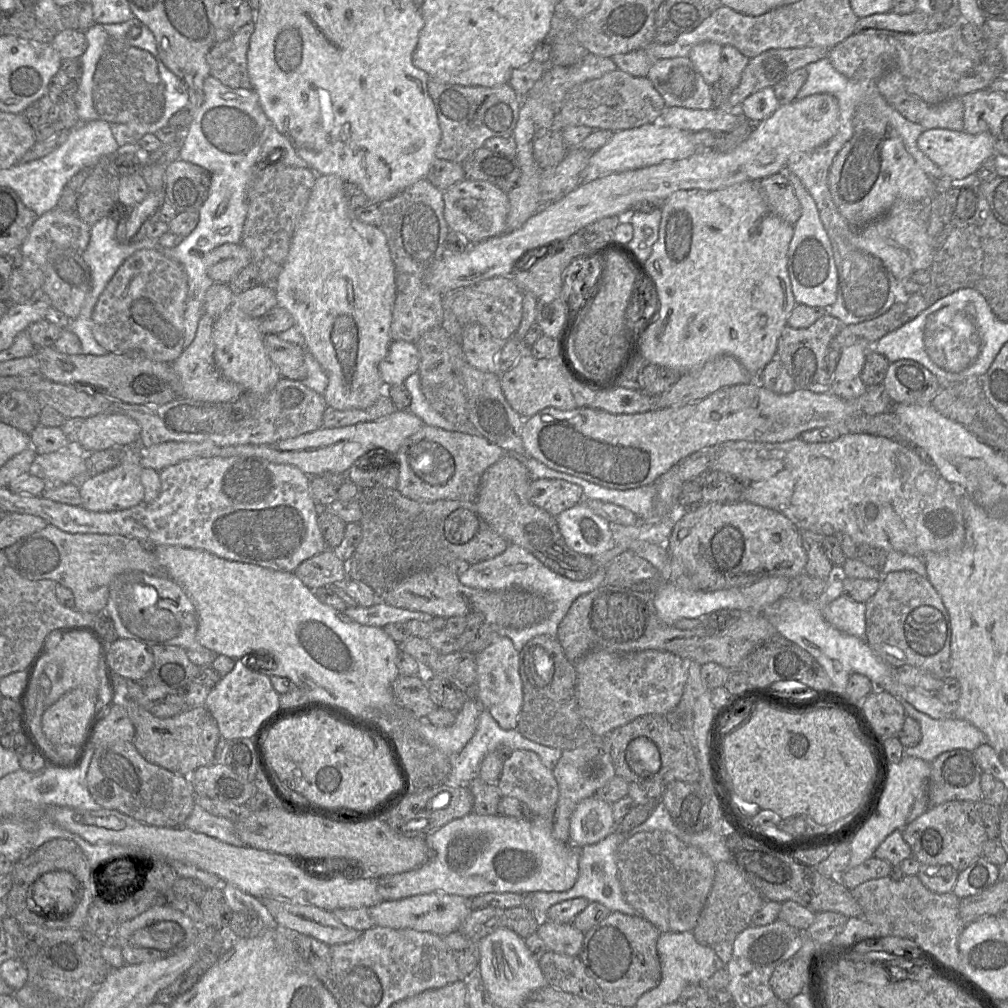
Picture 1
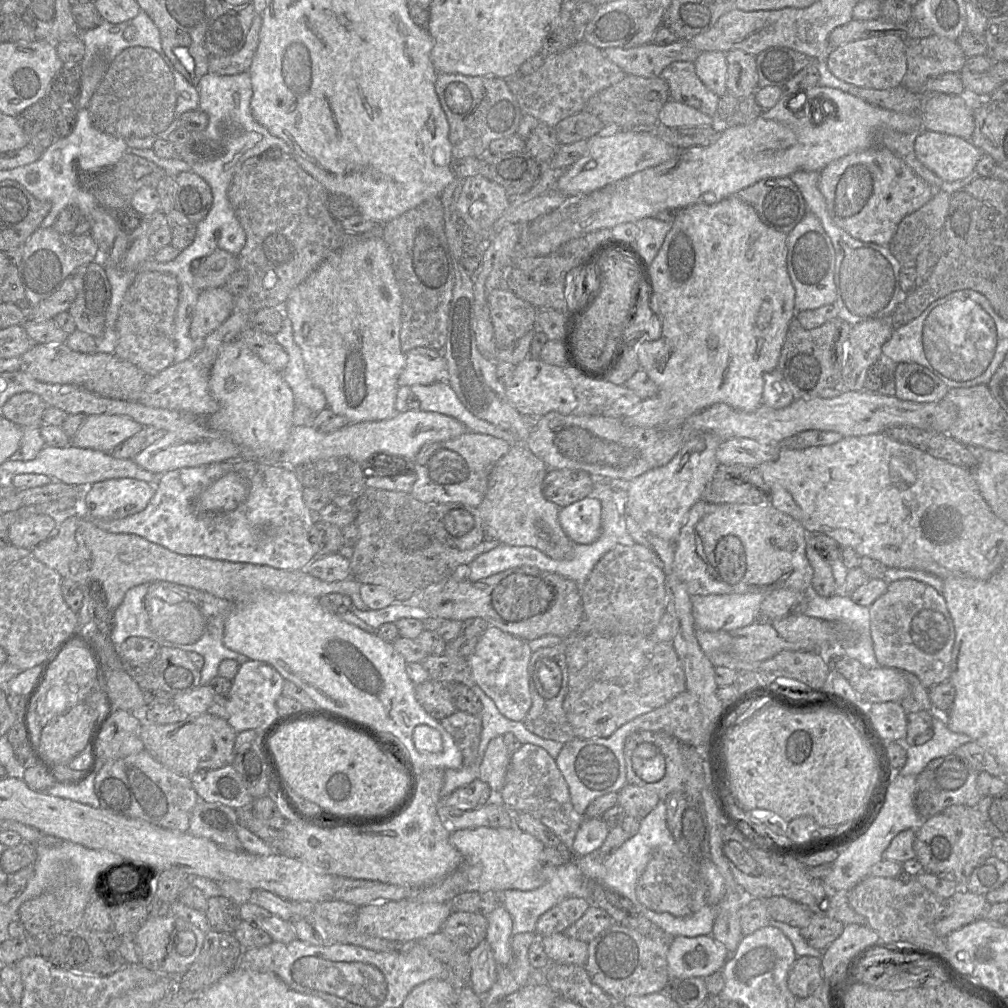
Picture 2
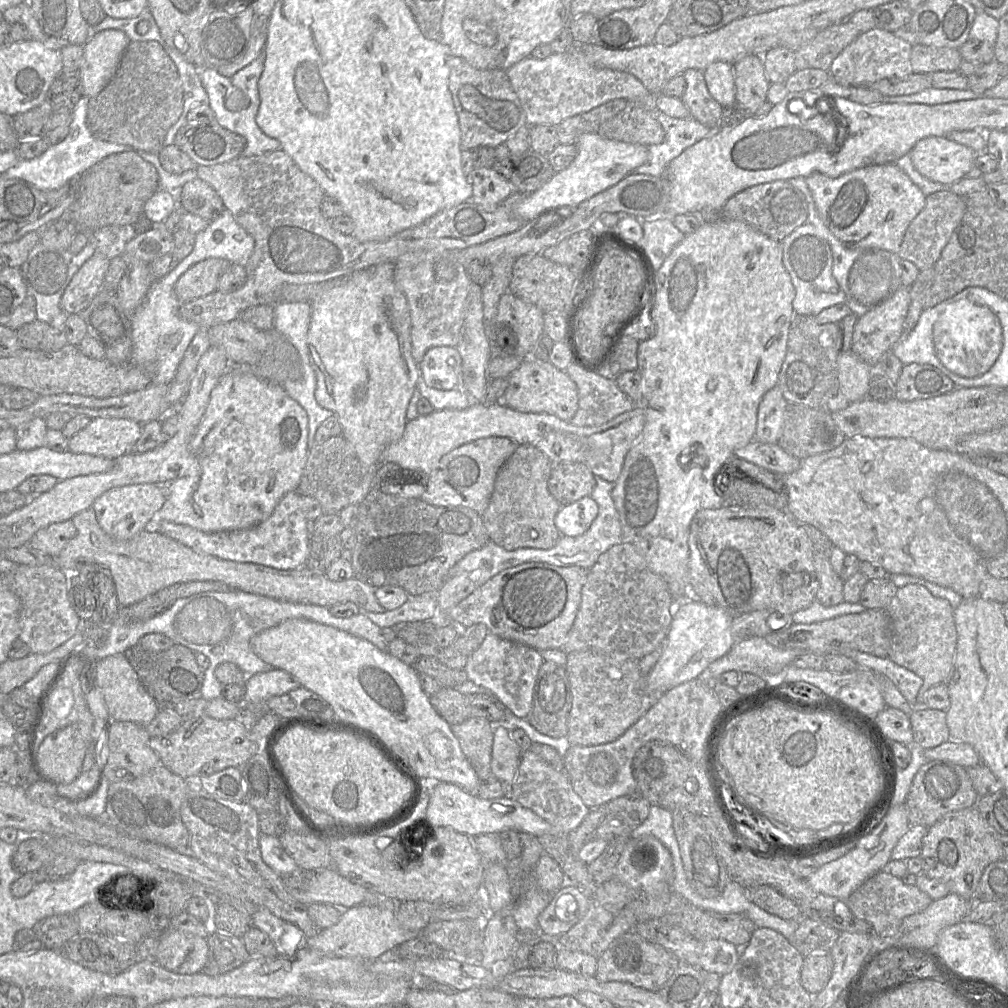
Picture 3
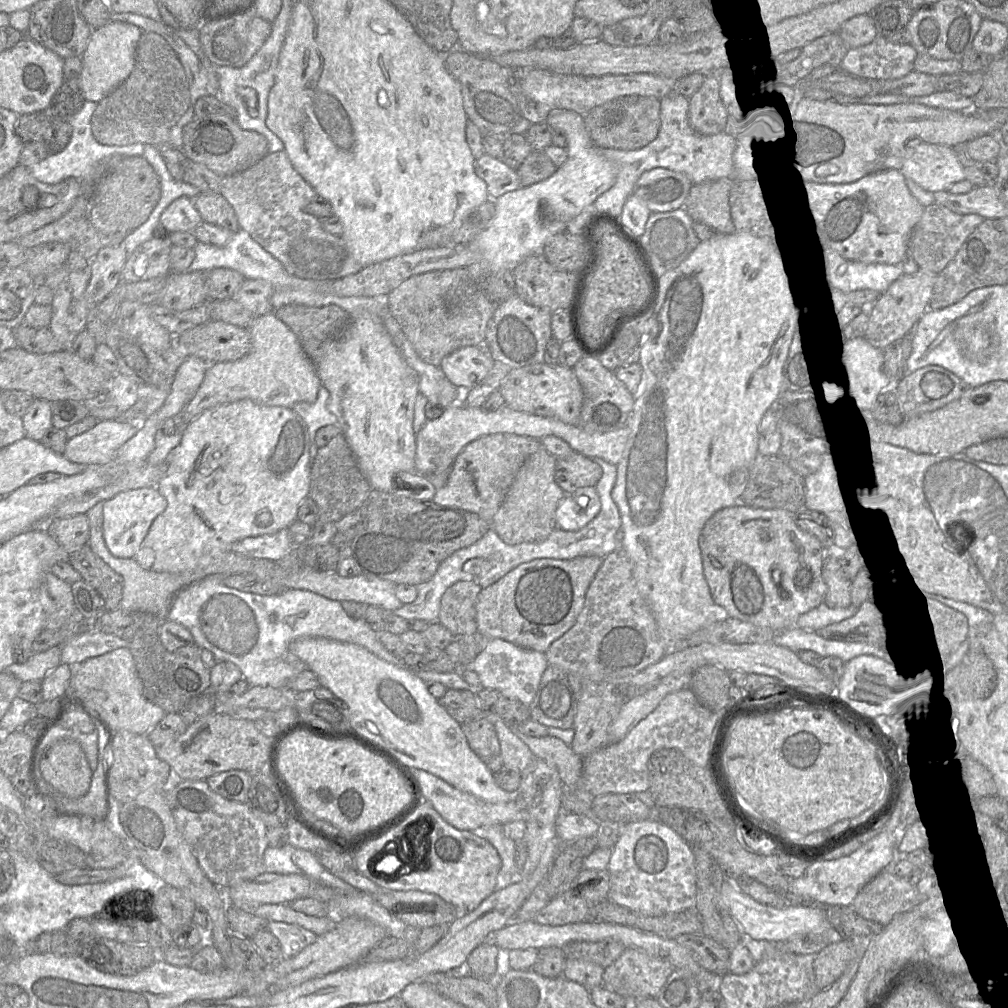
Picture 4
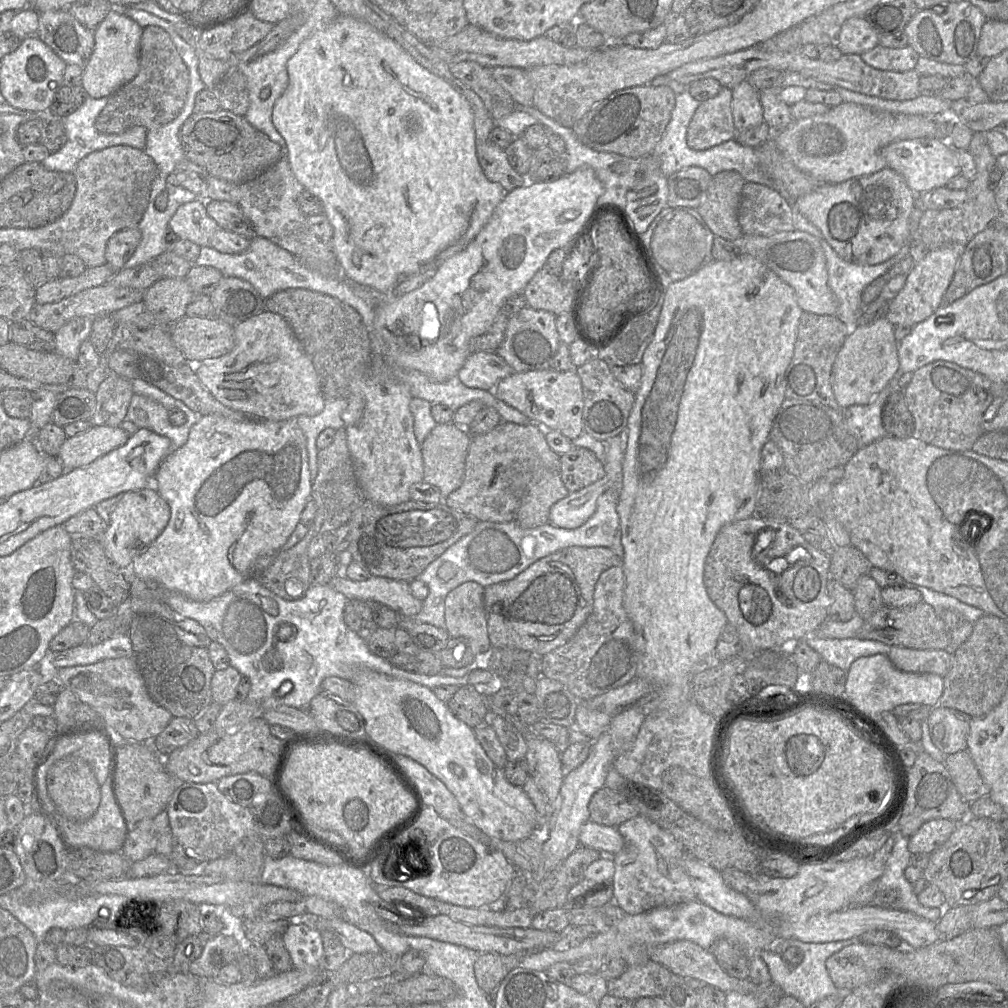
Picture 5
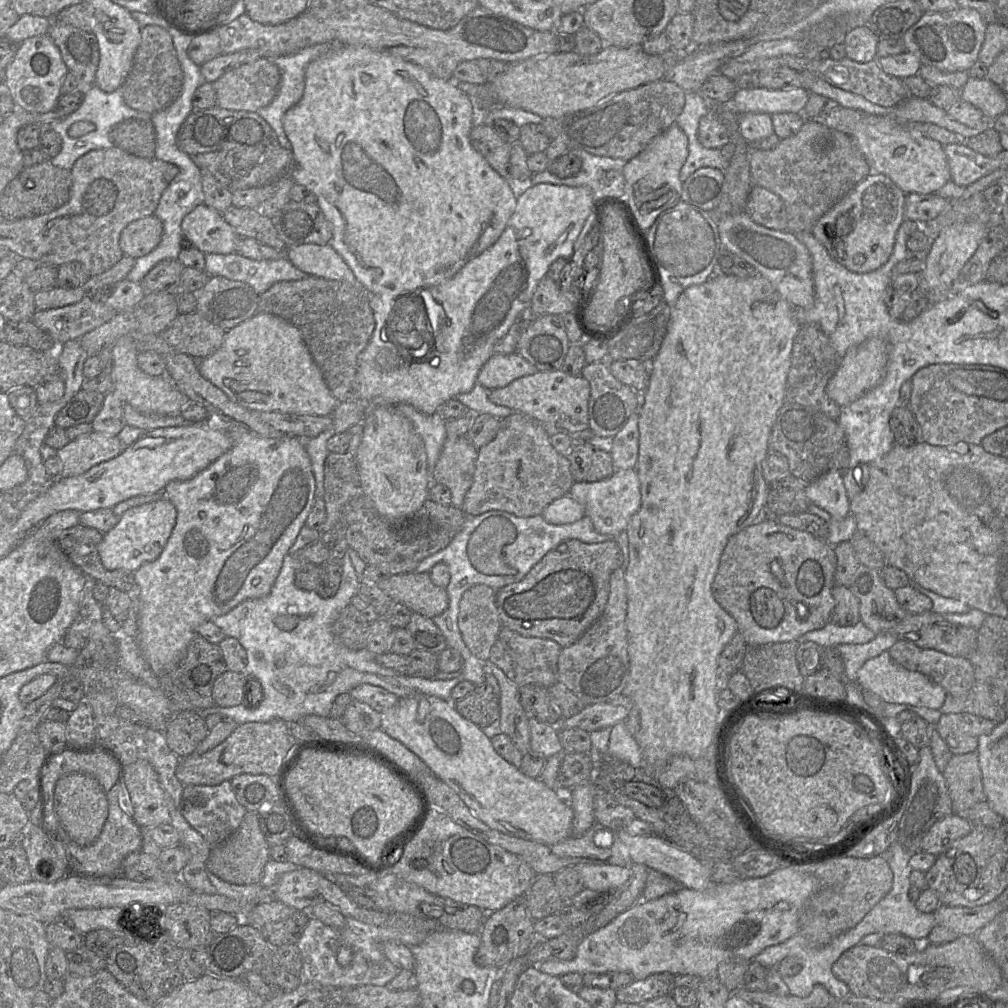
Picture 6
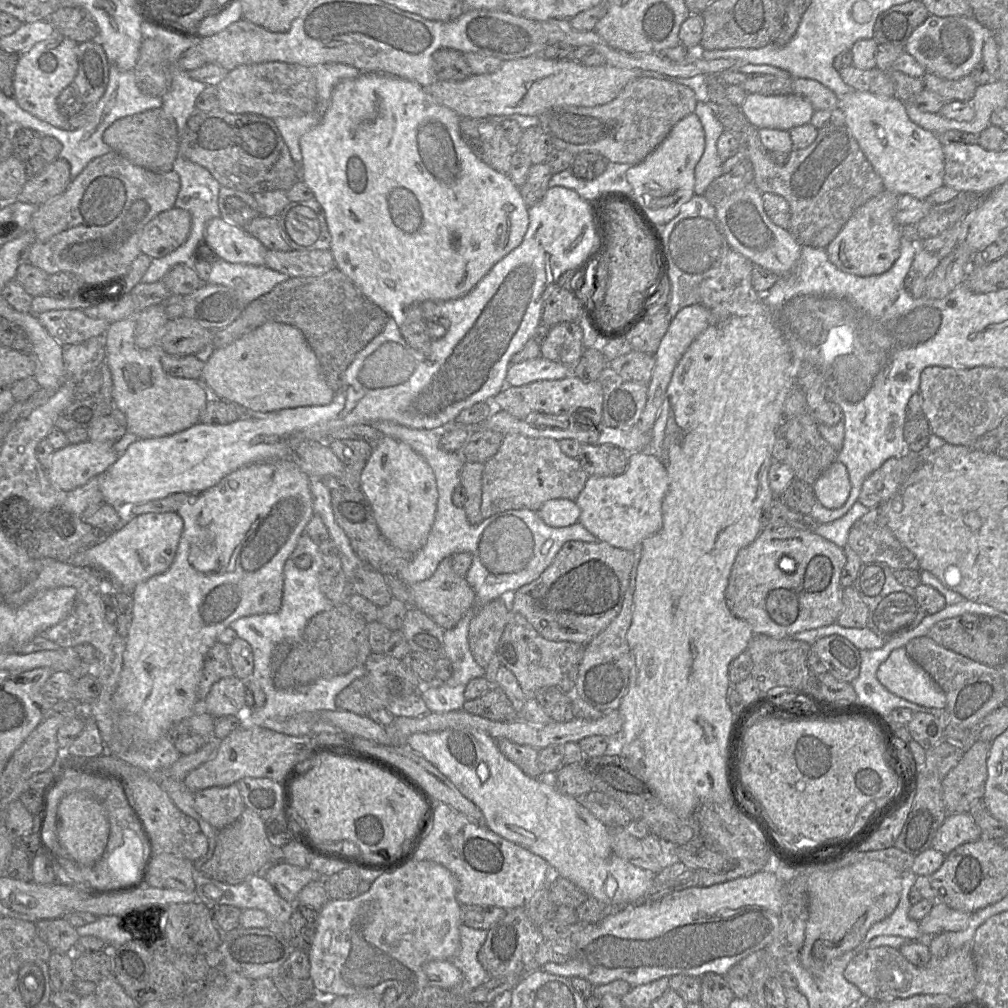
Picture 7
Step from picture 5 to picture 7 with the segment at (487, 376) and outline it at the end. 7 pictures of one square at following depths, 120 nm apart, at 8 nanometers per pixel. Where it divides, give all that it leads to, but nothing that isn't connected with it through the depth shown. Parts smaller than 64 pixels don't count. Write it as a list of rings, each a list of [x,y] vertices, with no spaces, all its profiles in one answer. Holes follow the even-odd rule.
[[[541,356],[511,364],[506,385],[521,386],[537,380],[562,379],[574,376],[573,367],[550,361]]]

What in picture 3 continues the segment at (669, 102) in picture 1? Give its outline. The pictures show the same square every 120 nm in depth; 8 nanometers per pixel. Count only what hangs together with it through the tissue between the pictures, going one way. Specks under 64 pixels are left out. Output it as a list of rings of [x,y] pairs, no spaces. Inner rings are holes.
[[[687,69],[684,71],[683,76],[686,85],[681,101],[689,109],[691,117],[708,128],[717,129],[723,107],[709,93],[703,71]]]

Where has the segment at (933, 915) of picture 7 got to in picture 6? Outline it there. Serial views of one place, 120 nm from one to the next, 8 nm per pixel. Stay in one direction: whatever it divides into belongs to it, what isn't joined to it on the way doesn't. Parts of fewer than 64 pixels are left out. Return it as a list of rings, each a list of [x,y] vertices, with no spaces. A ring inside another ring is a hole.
[[[994,900],[976,907],[939,905],[934,916],[936,925],[945,926],[958,935],[974,936],[1002,911],[1003,907]]]

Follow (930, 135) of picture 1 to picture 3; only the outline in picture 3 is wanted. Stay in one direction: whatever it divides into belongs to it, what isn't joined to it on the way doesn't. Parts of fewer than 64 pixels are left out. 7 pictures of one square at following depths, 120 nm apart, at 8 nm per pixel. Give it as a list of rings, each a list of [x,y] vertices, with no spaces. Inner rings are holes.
[[[944,136],[922,138],[910,154],[912,163],[920,174],[945,186],[967,177],[977,155],[969,147]]]

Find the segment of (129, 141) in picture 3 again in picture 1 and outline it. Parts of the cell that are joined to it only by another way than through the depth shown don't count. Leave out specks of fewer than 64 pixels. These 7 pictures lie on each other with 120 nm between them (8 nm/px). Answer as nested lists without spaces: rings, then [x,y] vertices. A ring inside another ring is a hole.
[[[109,37],[97,63],[93,78],[93,103],[99,119],[107,123],[153,124],[164,112],[165,85],[155,57],[142,49]]]

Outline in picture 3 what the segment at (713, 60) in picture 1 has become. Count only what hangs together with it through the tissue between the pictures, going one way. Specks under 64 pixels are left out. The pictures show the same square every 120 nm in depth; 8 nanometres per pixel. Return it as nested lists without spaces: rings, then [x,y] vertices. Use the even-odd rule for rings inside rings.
[[[714,62],[703,73],[709,93],[722,107],[727,107],[736,101],[732,64]]]

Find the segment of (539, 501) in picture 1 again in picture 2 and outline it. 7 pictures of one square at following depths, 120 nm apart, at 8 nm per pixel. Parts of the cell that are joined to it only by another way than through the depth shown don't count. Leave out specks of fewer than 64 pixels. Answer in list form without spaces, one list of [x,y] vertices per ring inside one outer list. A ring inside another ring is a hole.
[[[549,469],[542,484],[546,500],[564,508],[588,498],[592,493],[596,478],[581,470]]]

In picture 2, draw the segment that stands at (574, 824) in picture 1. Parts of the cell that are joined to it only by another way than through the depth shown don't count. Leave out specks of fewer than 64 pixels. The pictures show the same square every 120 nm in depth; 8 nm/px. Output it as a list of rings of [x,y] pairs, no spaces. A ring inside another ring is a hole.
[[[583,818],[572,844],[573,856],[584,856],[598,850],[609,830],[602,818]]]

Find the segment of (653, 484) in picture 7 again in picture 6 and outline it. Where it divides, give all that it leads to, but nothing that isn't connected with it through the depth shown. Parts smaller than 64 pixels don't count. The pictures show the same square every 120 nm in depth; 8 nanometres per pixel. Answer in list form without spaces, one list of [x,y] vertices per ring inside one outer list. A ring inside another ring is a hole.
[[[635,469],[616,470],[611,477],[597,482],[574,482],[567,495],[584,507],[585,515],[591,518],[598,533],[613,538],[626,530],[641,505],[640,481]]]

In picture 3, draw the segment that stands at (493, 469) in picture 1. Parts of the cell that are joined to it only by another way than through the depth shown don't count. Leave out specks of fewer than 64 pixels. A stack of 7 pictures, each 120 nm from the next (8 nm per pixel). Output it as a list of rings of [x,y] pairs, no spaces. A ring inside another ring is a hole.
[[[534,444],[518,445],[500,468],[493,493],[482,518],[491,541],[507,550],[550,549],[560,539],[555,516],[561,504],[548,490],[554,463]]]

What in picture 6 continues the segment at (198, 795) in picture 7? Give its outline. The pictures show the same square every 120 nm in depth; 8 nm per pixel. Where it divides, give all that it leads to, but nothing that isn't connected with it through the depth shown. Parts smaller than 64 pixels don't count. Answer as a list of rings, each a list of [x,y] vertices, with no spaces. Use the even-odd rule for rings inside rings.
[[[224,781],[216,786],[184,786],[180,811],[187,822],[203,836],[211,848],[235,832],[247,813],[247,809],[237,800],[230,781]]]

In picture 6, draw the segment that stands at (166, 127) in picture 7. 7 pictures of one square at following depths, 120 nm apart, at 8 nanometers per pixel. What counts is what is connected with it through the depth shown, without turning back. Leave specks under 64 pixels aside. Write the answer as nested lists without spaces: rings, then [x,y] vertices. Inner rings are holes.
[[[129,119],[113,126],[109,138],[115,147],[142,158],[155,158],[155,130],[149,121]]]

